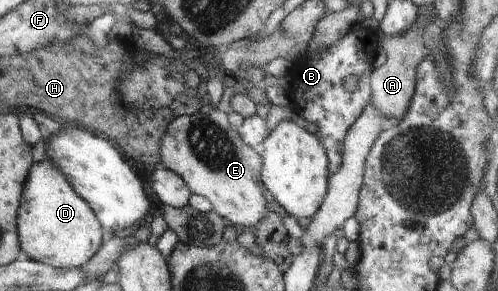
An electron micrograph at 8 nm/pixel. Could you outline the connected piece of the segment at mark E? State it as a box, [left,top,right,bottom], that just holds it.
[160,107,268,229]

